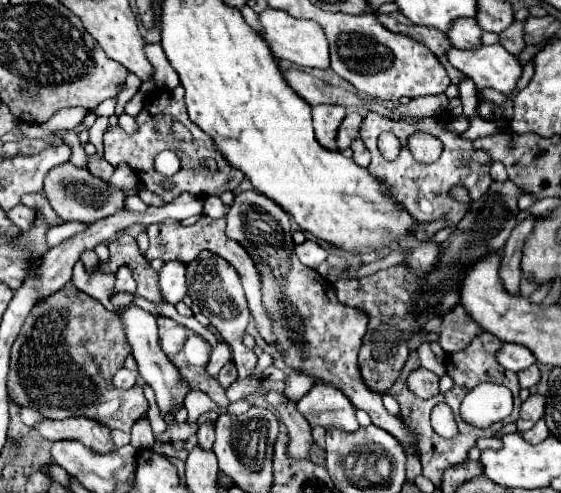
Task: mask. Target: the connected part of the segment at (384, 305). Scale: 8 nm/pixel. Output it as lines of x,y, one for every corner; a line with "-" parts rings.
509,179
503,183
491,183
479,201
471,201
469,213
459,221
455,233
443,243
445,251
439,273
431,273
431,277
425,277
423,281
415,281
415,277
407,277
403,269
391,267
371,277
339,279
335,283
337,299
343,305
351,305
369,313
369,329
359,351
359,373
371,391
387,395
391,385
399,379
401,369
409,357
409,333
425,325
429,317
441,317
447,313
447,309
457,305
457,281
461,277
463,265
485,255
487,245
489,249
501,249
505,245
511,229
517,225
517,199
521,195
523,189
519,189

